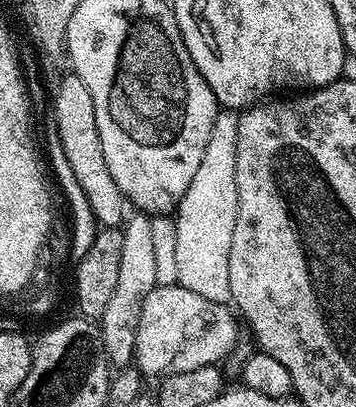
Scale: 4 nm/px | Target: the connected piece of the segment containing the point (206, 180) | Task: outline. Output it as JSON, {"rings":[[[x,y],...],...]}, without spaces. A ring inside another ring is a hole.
{"rings":[[[231,111],[215,114],[213,131],[209,131],[209,144],[205,147],[205,156],[201,158],[201,167],[189,183],[189,191],[181,199],[173,218],[177,233],[177,284],[188,288],[202,298],[213,303],[227,305],[231,299],[229,291],[229,247],[233,243],[233,227],[237,223],[237,123],[238,116]]]}

